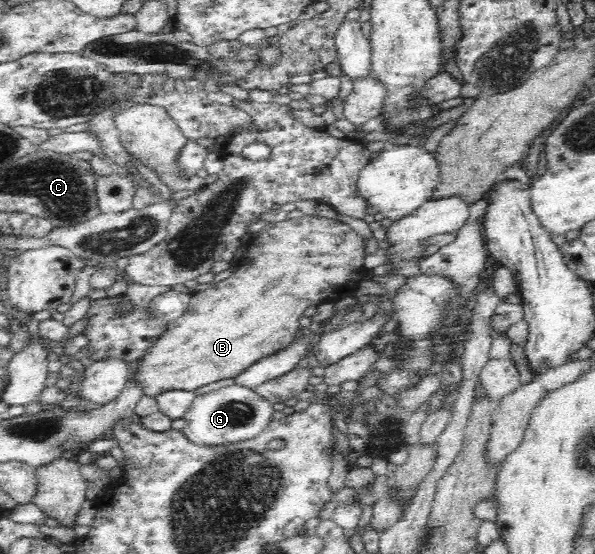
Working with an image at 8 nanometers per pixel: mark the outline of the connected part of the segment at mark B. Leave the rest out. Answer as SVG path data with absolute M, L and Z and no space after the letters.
M296 214L290 218L268 224L245 244L247 257L239 261L237 270L228 278L191 295L189 309L161 332L160 340L147 350L136 365L130 364L131 376L143 386L146 396L156 397L166 390L194 391L205 385L234 379L252 364L272 354L282 352L293 342L299 330L298 322L310 306L324 302L339 302L350 295L360 279L368 273L365 266L366 238L360 236L347 223L330 218Z

